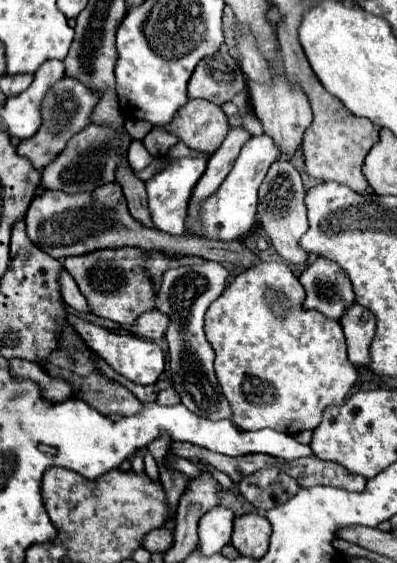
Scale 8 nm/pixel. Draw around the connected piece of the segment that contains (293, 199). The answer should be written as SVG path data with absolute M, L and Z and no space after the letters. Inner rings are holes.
M277 160L269 168L263 184L259 186L259 206L257 206L257 222L267 232L271 244L277 254L291 264L307 264L309 254L299 246L299 238L307 232L307 208L305 208L305 188L301 182L301 174L287 160Z

